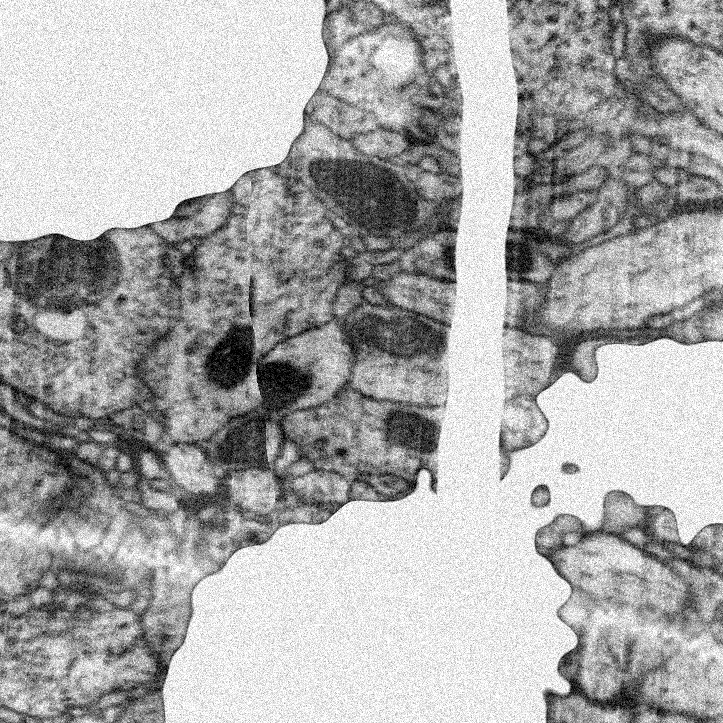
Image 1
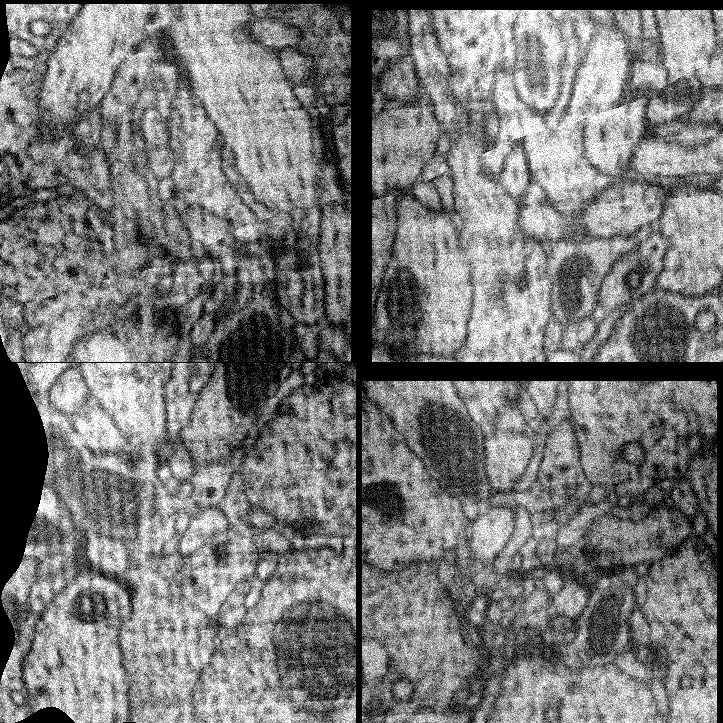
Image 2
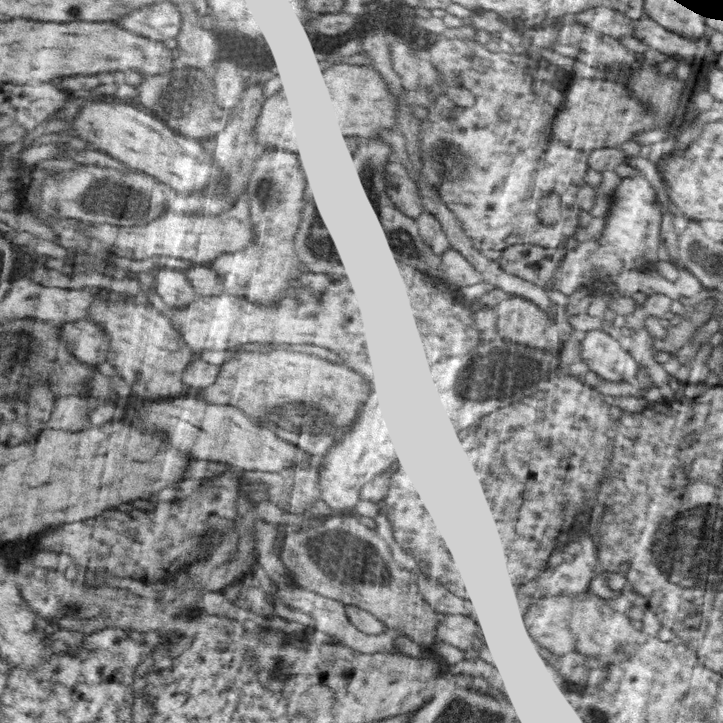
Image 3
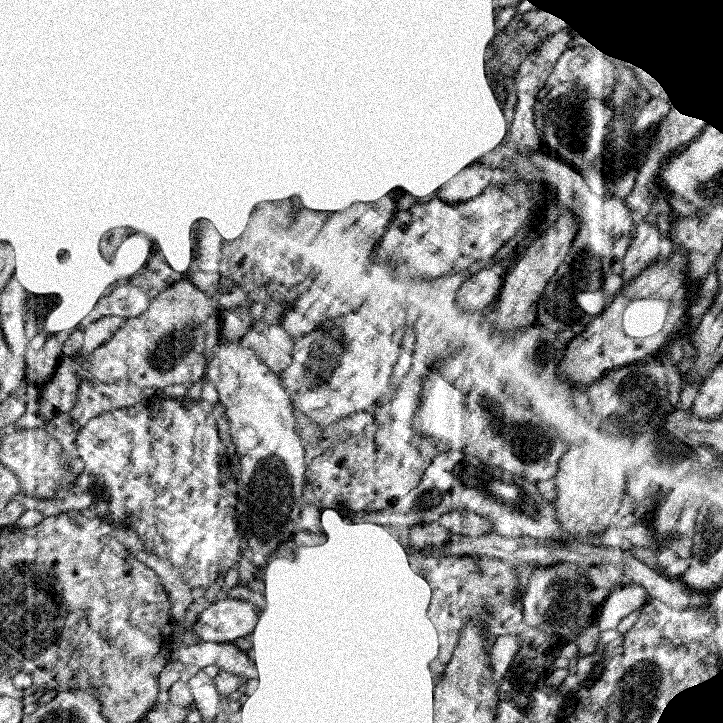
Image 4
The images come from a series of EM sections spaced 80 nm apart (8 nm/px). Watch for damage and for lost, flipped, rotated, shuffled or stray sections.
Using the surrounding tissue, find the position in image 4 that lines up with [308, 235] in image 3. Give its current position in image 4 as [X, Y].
[476, 462]

